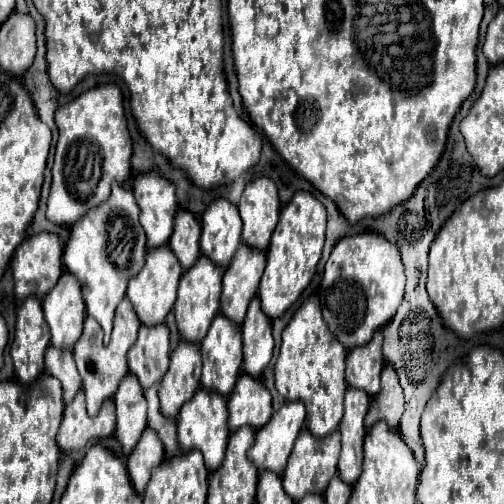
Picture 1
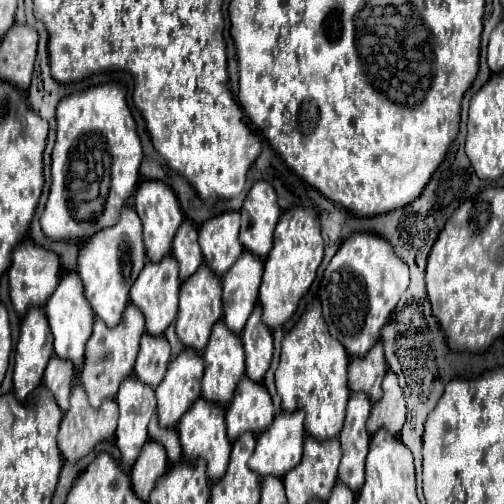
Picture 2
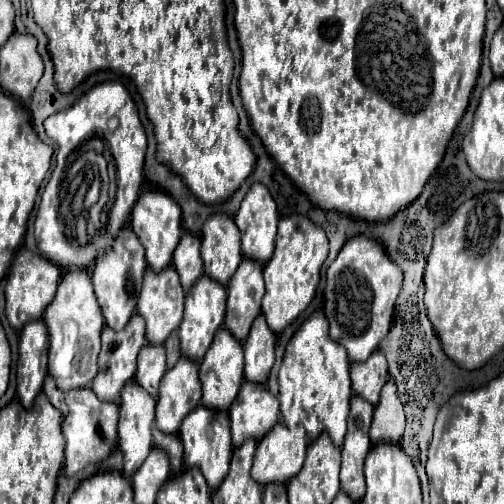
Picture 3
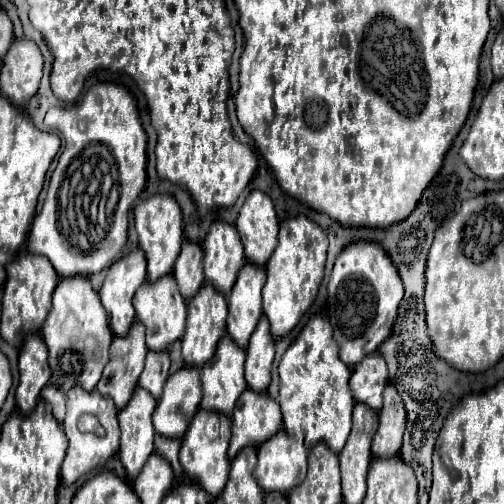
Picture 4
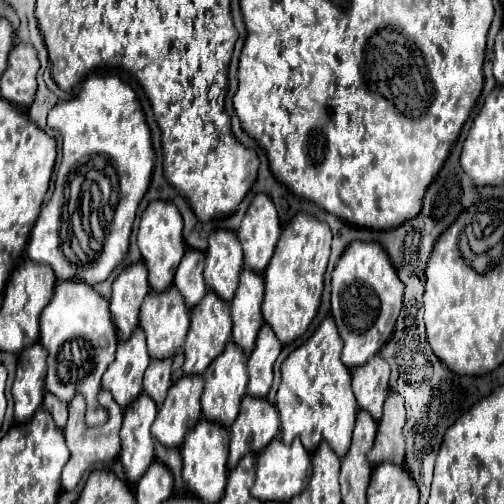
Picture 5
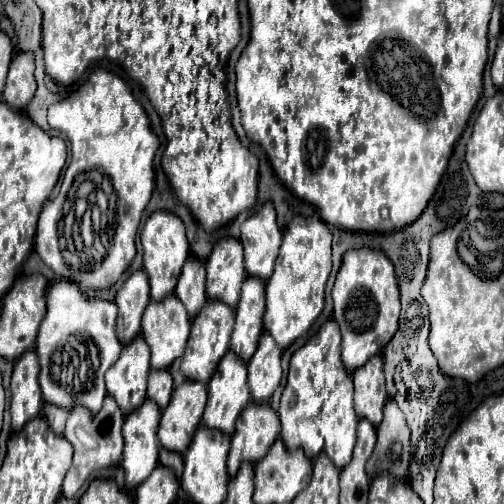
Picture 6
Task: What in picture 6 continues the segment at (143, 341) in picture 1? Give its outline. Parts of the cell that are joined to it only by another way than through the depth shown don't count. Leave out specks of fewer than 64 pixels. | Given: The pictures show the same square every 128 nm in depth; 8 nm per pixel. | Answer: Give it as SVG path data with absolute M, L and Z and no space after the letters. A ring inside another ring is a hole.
M152 370L148 374L148 398L154 400L162 410L168 406L172 396L172 376L168 370Z

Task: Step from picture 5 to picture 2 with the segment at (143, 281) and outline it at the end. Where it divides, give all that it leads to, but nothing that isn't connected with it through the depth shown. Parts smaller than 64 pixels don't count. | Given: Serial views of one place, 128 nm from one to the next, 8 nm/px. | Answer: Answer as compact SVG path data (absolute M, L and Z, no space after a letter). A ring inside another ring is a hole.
M124 204L124 212L120 212L120 220L112 228L104 228L104 232L96 232L96 236L88 238L78 250L78 274L84 282L84 296L90 302L96 318L104 320L108 328L118 326L126 304L130 302L128 290L138 278L142 266L146 262L146 250L142 242L142 224L130 204Z

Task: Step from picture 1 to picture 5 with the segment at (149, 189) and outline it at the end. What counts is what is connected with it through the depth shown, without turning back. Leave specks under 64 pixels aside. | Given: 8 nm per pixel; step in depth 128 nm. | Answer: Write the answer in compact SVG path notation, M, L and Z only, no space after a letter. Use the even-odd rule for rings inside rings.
M154 200L148 204L148 208L140 216L140 228L138 228L138 248L142 252L142 258L148 268L148 280L150 288L156 292L162 292L172 284L174 272L186 252L186 242L182 238L182 216L174 202L166 200Z

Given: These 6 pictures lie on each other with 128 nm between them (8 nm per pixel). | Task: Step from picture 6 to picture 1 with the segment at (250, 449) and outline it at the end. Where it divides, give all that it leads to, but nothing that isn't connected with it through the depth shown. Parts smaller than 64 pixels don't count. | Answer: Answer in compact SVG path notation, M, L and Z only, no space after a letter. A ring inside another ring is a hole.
M240 374L240 380L236 380L236 388L228 400L230 430L234 432L240 426L254 426L258 430L270 420L270 416L272 402L266 386L248 374Z

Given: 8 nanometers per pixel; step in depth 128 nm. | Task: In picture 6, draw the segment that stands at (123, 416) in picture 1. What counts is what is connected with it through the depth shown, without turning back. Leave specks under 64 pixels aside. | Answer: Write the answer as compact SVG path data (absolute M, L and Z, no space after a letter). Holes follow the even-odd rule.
M146 400L140 408L136 408L136 412L130 412L124 420L122 466L126 472L126 488L136 488L152 474L152 468L158 466L158 420L160 408L156 408L152 400Z

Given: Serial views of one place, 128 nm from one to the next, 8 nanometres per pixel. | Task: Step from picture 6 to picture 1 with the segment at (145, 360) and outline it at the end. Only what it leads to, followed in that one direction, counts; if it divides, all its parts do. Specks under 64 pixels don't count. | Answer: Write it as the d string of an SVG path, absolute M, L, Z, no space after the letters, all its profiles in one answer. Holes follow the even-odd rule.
M124 298L120 302L120 306L116 308L116 316L114 316L114 330L112 330L112 338L110 342L104 346L102 344L102 334L100 334L100 326L88 316L84 320L84 330L80 340L74 344L74 362L76 368L82 376L82 384L84 384L84 392L86 392L86 404L88 404L88 414L96 416L96 412L100 410L102 402L106 398L112 398L120 380L128 374L128 364L126 364L126 352L128 348L136 342L136 334L140 328L140 320L130 304L128 298Z

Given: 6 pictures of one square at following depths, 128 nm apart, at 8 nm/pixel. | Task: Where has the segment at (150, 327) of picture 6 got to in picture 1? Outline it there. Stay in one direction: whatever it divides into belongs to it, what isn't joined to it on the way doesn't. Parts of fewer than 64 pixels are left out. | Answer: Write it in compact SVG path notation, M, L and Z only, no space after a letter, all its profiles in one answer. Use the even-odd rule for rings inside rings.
M162 244L158 248L152 248L148 250L148 256L146 256L146 264L142 268L140 274L136 274L130 282L128 282L128 300L132 302L138 318L142 324L148 324L148 326L154 326L154 324L160 324L164 322L166 314L172 310L174 306L174 300L176 300L176 288L178 288L178 282L180 282L180 276L182 276L182 266L180 262L176 260L174 252L168 248L168 244Z

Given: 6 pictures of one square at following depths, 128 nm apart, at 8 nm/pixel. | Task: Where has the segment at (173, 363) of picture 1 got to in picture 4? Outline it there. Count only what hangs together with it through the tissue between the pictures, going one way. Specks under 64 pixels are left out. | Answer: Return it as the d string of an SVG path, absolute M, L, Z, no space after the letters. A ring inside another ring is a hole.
M182 366L170 374L154 410L154 428L162 436L182 438L202 400L198 368Z

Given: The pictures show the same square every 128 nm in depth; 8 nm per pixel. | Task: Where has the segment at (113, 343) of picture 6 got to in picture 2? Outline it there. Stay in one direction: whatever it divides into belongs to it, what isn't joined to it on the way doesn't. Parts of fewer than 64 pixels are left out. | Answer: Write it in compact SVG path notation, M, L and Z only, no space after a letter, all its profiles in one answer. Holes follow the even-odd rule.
M68 272L60 278L58 288L54 290L54 294L48 298L48 304L44 306L52 336L54 336L54 352L58 358L64 360L72 360L76 364L76 370L80 372L82 362L84 362L84 344L92 332L92 324L94 324L94 312L90 308L90 304L86 302L84 294L82 294L82 280L78 276L78 272Z

